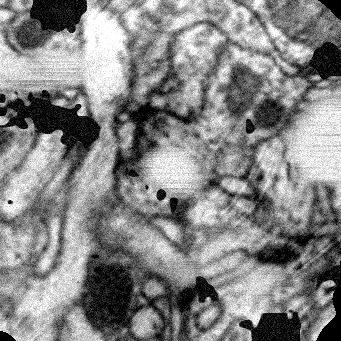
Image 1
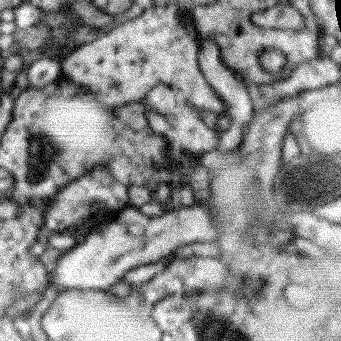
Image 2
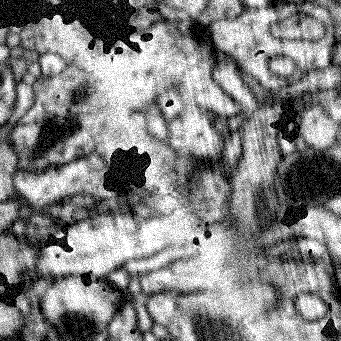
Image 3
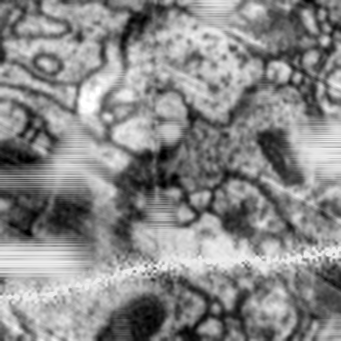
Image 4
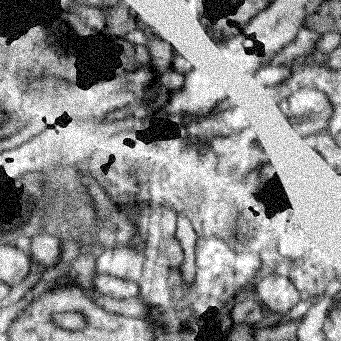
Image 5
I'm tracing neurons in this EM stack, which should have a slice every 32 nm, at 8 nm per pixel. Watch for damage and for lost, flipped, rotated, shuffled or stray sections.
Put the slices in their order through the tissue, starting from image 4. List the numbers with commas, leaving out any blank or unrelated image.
4, 2, 3, 1, 5

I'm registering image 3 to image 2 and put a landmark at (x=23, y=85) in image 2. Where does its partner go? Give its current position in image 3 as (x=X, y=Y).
(x=37, y=77)

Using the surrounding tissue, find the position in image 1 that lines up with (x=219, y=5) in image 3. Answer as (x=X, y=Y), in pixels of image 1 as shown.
(x=294, y=281)

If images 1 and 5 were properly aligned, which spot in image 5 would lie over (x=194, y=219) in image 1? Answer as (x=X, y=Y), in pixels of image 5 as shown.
(x=131, y=216)

